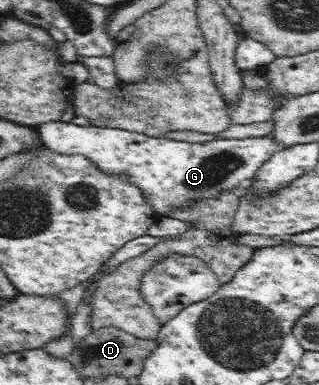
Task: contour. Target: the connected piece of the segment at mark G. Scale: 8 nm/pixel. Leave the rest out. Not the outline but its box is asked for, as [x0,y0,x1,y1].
[38,122,284,215]

